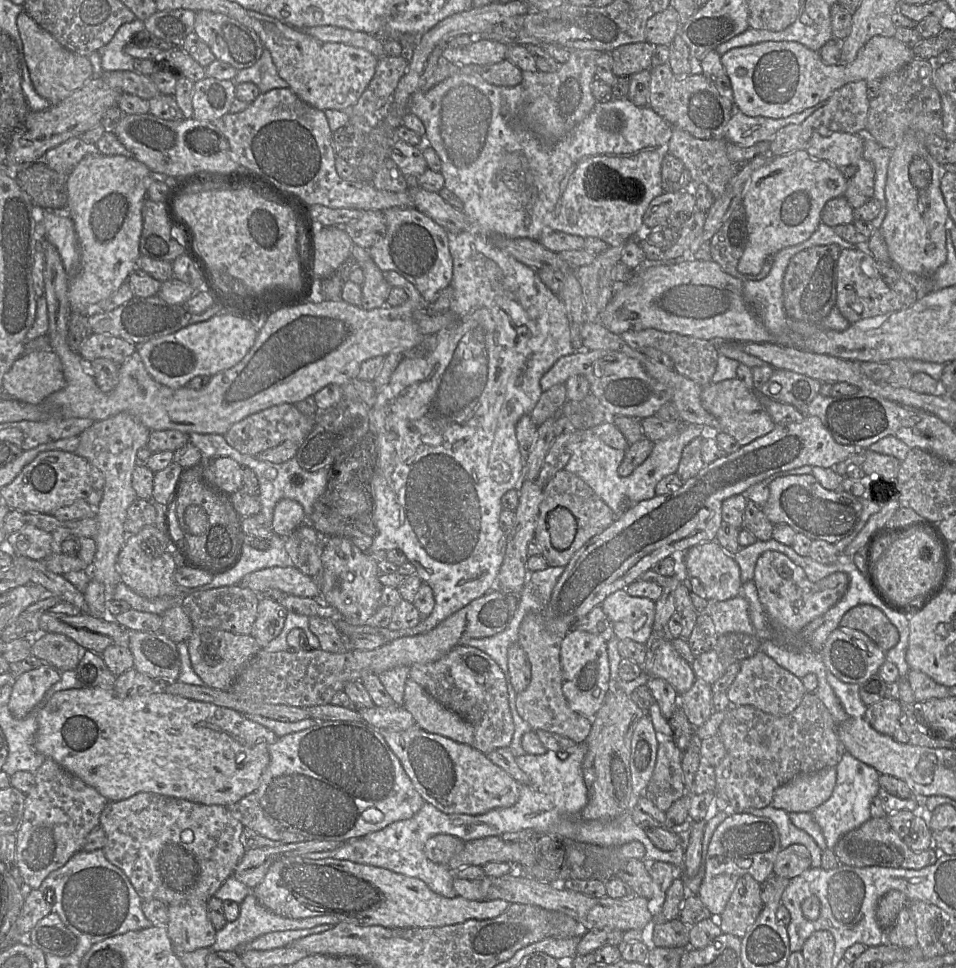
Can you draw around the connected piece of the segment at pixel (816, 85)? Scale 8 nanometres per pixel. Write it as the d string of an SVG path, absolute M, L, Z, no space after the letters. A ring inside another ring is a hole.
M874 36L858 52L851 63L826 64L818 51L813 51L795 41L765 41L750 46L736 47L720 58L733 90L733 104L735 109L750 116L762 116L773 119L786 118L792 114L802 112L816 104L827 101L832 93L847 83L858 80L872 80L888 76L901 69L914 59L913 51L905 43L893 37ZM744 68L745 76L738 76L737 69Z

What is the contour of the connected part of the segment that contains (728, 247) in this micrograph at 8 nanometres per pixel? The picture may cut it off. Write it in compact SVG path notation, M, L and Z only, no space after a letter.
M744 207L735 209L718 231L709 240L711 260L716 262L727 274L742 281L758 281L767 276L774 262L769 255L761 271L755 275L742 274L737 264L748 242L747 219Z

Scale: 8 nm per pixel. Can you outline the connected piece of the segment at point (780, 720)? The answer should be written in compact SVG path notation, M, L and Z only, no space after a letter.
M806 693L799 706L785 716L773 716L752 706L731 706L726 710L718 735L726 754L715 767L717 793L729 801L729 809L741 813L750 808L763 809L772 803L777 788L794 778L836 767L846 750L837 733L837 723L814 693Z

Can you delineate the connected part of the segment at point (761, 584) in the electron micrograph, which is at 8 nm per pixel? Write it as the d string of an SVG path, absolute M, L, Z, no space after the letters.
M768 550L758 558L753 582L759 600L775 630L774 639L792 640L778 636L777 629L790 635L801 636L801 631L813 620L825 614L847 592L850 578L846 573L837 572L820 581L812 582L804 570L783 553Z

